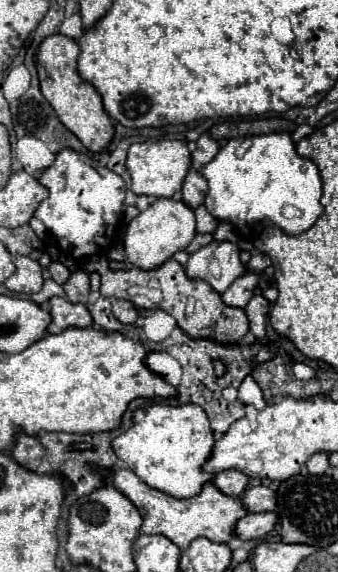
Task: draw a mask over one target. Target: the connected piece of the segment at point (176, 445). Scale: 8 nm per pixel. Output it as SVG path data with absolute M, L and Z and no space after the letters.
M196 404L150 406L134 414L134 426L112 440L112 448L122 462L148 486L174 498L194 498L214 474L202 470L214 448L214 432L206 412Z

